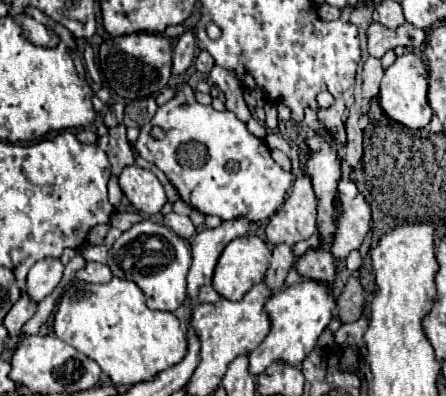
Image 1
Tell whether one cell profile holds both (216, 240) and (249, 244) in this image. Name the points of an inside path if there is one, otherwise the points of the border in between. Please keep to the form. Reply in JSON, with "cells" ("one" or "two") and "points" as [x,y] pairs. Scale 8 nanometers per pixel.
{"cells":"two","points":[[212,284],[216,263],[226,245],[236,239],[236,237],[243,237],[248,234]]}

